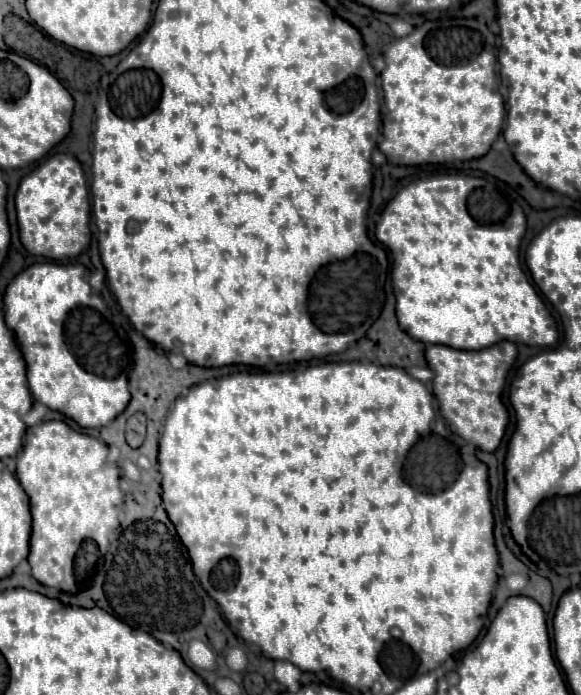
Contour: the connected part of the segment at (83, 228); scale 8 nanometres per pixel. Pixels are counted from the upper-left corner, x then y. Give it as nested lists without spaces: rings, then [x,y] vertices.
[[[57,153],[29,173],[19,185],[15,205],[21,243],[29,253],[61,261],[67,257],[77,257],[89,245],[89,187],[83,167],[73,155]]]

